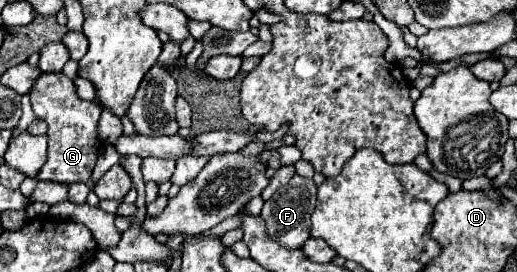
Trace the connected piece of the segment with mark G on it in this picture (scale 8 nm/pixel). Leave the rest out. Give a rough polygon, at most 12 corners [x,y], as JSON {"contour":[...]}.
{"contour":[[41,74],[31,106],[47,122],[37,180],[89,182],[101,106],[65,74]]}

